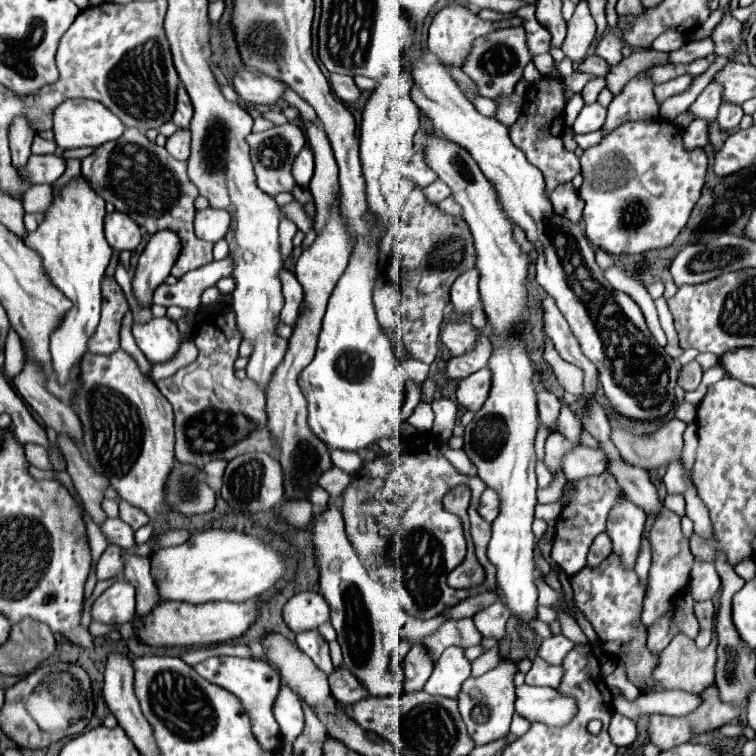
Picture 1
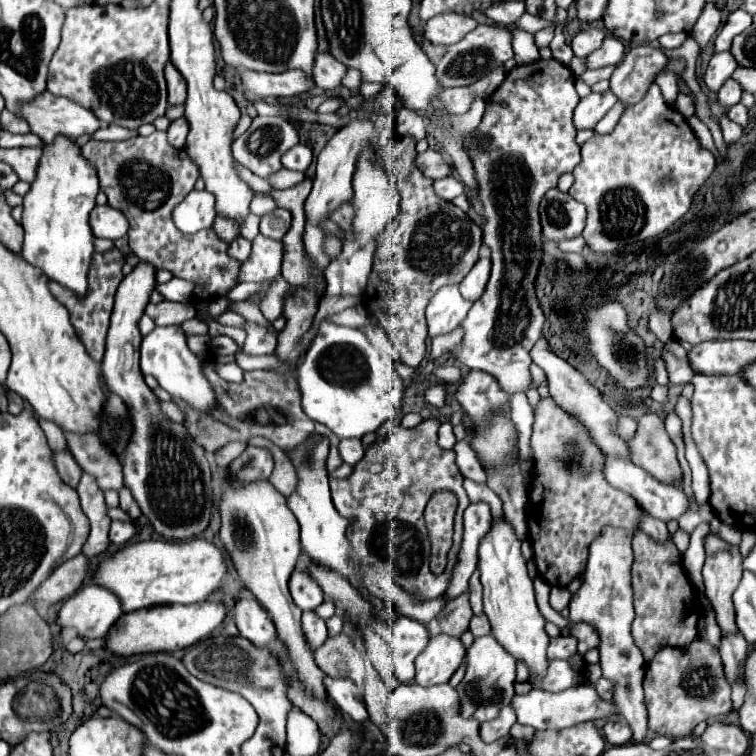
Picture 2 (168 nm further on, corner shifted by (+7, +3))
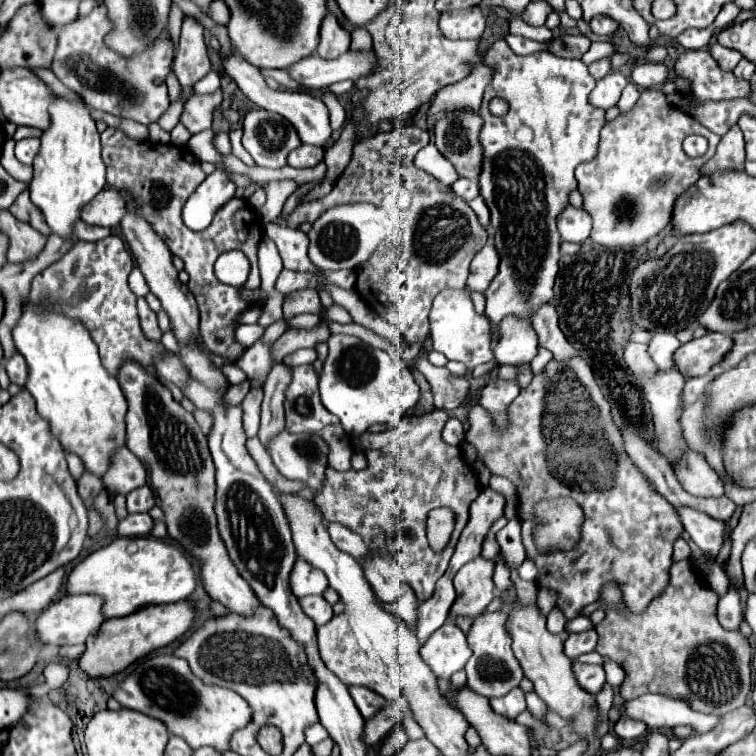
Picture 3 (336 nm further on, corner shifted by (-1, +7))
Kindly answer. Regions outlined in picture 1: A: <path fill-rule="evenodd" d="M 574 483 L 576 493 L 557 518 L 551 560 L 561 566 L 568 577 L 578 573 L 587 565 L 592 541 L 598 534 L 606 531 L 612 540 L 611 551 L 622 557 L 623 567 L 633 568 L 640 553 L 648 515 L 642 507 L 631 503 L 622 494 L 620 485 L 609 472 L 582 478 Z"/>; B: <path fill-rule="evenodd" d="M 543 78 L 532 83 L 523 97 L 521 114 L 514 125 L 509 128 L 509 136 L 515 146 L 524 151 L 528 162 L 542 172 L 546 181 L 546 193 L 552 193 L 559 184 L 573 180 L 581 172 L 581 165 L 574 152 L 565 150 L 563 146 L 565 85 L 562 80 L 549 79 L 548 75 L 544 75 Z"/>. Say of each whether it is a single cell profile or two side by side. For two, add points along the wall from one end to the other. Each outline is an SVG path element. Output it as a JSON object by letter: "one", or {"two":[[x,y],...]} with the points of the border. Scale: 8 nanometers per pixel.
{"A":{"two":[[621,493],[608,512],[605,530]]},"B":"one"}

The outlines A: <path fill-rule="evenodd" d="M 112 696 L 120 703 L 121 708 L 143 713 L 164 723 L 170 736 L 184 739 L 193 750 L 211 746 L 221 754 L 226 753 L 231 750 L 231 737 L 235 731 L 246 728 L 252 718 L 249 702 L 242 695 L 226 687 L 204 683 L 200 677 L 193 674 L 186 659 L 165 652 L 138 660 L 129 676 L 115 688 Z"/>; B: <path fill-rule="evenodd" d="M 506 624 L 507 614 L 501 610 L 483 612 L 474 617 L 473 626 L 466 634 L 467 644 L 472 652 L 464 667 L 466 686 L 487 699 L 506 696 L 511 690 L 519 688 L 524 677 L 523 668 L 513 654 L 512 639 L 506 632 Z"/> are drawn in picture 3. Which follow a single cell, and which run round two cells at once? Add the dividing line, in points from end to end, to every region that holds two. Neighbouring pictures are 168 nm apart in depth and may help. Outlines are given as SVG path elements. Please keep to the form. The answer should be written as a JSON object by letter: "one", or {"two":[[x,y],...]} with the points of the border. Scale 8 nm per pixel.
{"A":"one","B":"one"}

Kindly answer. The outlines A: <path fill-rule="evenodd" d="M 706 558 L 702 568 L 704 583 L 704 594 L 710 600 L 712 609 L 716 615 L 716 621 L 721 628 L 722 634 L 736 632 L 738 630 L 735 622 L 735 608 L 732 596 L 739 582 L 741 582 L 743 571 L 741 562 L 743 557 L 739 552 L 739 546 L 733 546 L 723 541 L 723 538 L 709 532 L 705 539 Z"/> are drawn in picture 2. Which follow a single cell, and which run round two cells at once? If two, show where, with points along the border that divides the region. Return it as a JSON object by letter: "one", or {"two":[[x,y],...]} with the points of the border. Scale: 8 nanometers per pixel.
{"A":"one"}

